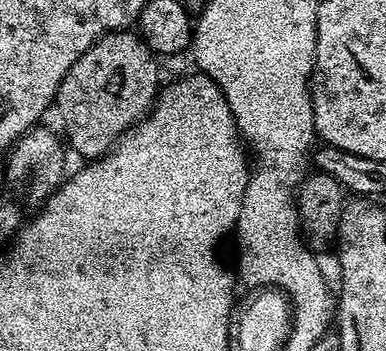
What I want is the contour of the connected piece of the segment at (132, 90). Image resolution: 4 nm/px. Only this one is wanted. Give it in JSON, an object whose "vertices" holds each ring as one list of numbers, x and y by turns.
{"vertices":[[130,30,107,33,81,55,59,84,55,100,68,146,89,161,110,152,124,133,149,114,158,97,161,84,157,61,143,38]]}

